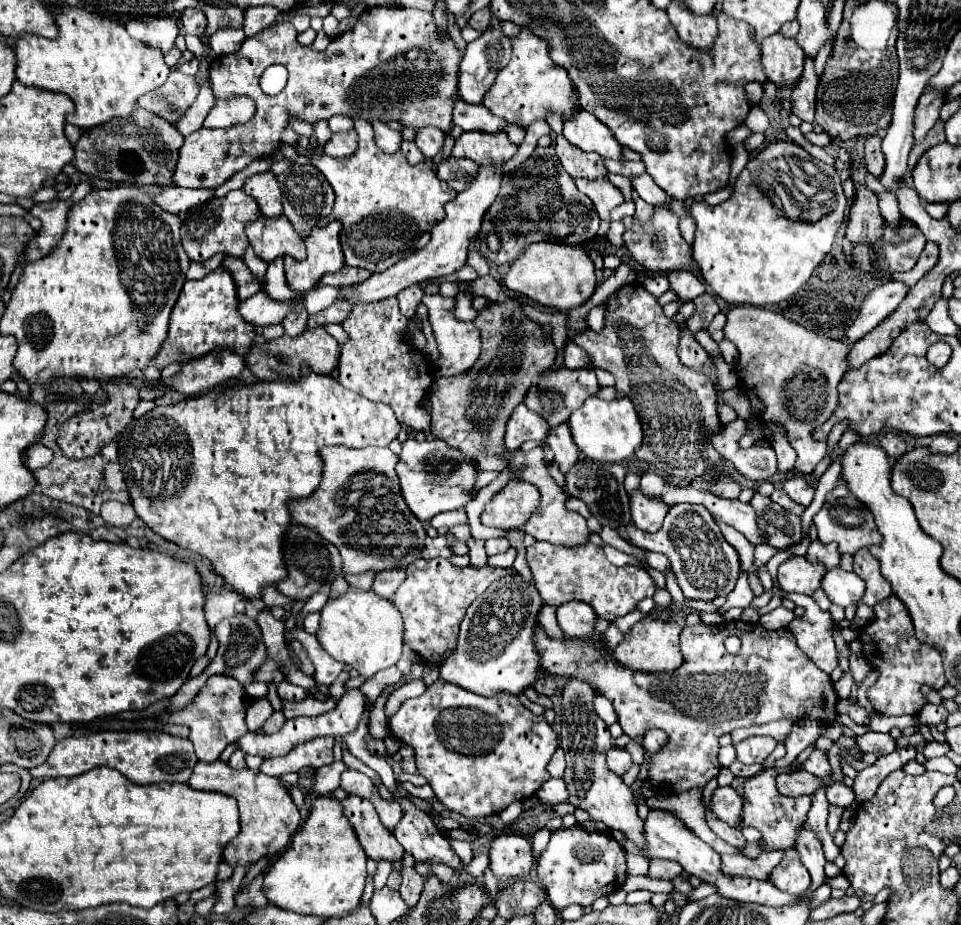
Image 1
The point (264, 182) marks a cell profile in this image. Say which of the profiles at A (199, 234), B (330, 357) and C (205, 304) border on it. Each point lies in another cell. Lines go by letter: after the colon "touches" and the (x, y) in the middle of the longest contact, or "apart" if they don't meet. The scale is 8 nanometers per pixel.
A: touches (252, 197)
B: apart
C: apart

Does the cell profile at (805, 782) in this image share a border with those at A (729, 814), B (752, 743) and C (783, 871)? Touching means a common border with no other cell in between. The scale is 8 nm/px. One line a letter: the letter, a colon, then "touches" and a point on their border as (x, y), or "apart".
A: apart
B: apart
C: apart

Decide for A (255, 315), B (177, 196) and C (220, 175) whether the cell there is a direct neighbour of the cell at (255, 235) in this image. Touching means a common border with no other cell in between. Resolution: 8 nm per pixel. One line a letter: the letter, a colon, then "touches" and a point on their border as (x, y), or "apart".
A: apart
B: apart
C: apart

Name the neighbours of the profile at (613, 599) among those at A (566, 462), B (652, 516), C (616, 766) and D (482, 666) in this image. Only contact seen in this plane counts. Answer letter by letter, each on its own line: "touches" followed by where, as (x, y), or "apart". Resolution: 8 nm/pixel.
A: apart
B: apart
C: apart
D: touches (539, 593)

